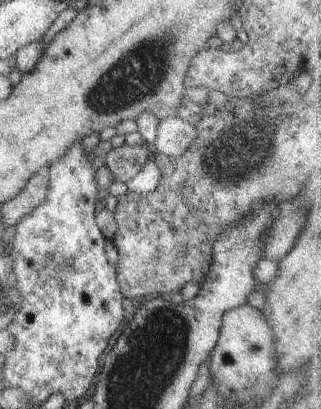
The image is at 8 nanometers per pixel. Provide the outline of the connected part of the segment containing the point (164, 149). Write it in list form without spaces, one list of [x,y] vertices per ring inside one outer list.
[[[167,117],[159,121],[155,142],[155,152],[168,157],[181,156],[198,135],[197,127],[181,117]]]

